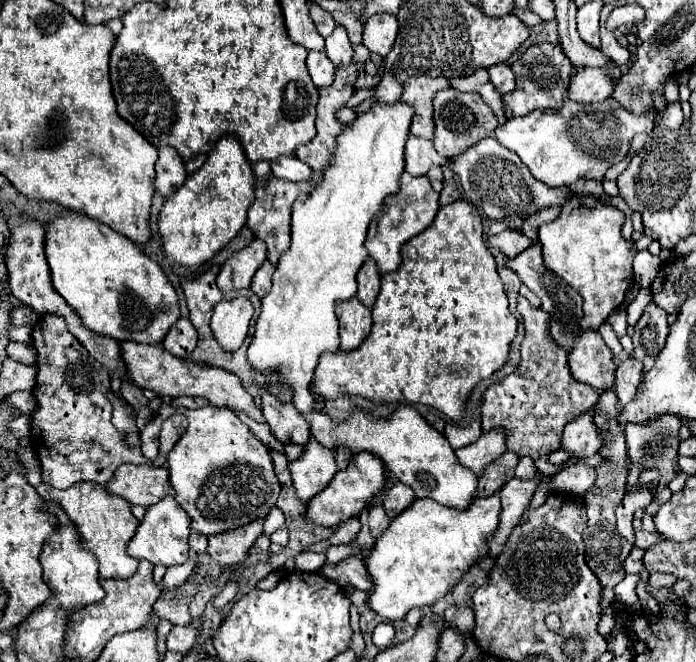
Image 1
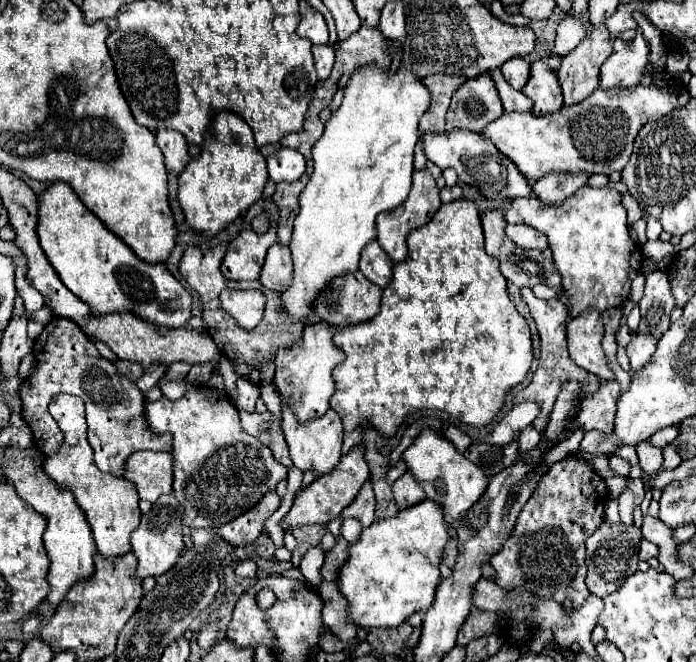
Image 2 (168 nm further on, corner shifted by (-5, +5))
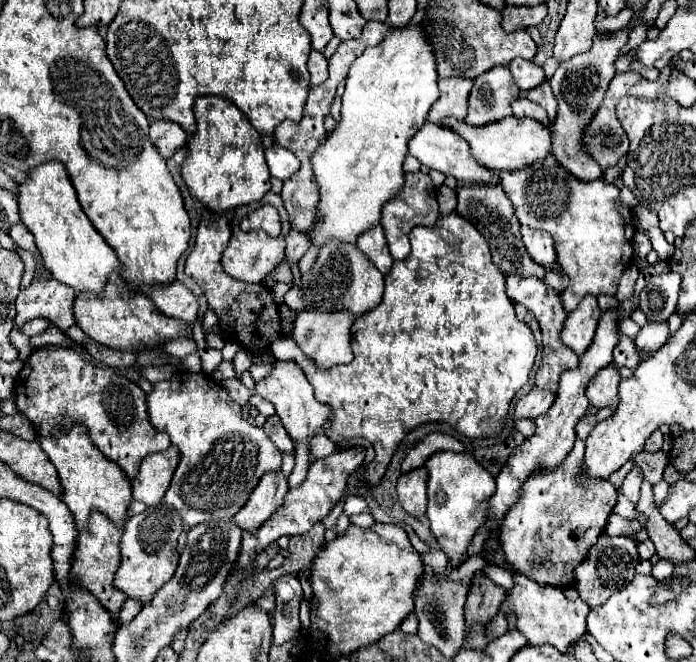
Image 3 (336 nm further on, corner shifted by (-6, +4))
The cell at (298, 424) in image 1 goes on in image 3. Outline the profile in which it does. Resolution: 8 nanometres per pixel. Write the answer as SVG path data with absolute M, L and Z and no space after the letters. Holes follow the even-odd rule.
M299 312L295 326L291 330L291 338L303 350L307 358L315 362L317 368L331 368L335 364L349 364L353 360L353 352L349 346L349 332L353 326L353 314L349 312Z

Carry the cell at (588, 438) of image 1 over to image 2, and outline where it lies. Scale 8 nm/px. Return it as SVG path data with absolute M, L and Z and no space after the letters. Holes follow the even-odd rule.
M616 379L600 383L596 393L590 393L580 401L580 413L576 417L578 427L584 431L590 429L612 431L618 395L620 395L620 385Z

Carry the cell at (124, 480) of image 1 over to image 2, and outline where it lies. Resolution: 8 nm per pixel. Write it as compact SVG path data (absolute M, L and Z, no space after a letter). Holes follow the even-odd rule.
M138 451L126 463L126 479L138 489L140 499L154 503L160 495L172 491L172 461L170 453Z

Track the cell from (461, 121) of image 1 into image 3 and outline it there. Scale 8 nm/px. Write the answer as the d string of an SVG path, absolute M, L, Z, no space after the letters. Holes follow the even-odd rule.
M507 66L491 68L477 76L469 94L469 108L465 122L471 126L483 126L511 116L511 100L519 96L519 88Z

